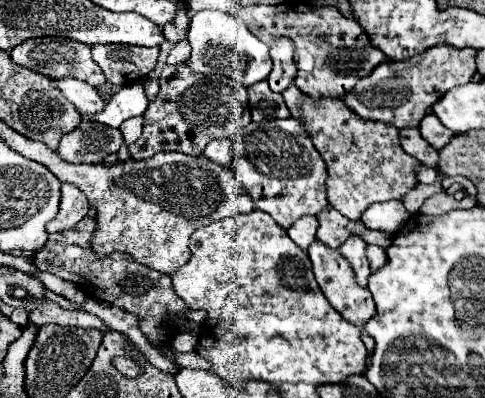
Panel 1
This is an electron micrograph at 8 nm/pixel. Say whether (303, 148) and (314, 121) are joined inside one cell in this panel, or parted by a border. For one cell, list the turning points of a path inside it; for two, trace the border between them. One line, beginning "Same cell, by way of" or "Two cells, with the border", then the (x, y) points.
Two cells, with the border (290, 117), (301, 121), (305, 132), (309, 134), (310, 139), (313, 141), (316, 151), (321, 154), (321, 158), (325, 161), (325, 186), (328, 205)

